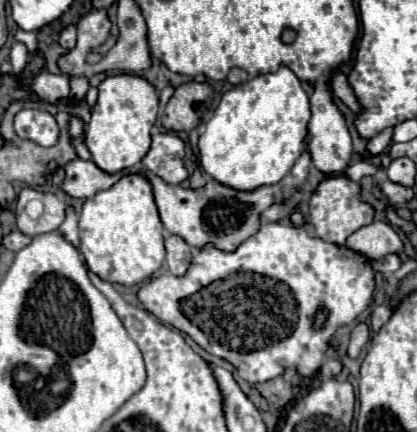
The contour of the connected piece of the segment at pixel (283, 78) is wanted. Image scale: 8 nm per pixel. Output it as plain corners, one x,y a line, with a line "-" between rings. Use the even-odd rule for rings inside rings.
280,67
276,73
258,75
228,93
224,93
220,107
214,111
212,119
206,123
206,131
198,139
200,165
214,181
228,185
230,189
252,191
264,185
280,183
304,151
306,125
310,119
310,101
300,83
300,79
288,67

